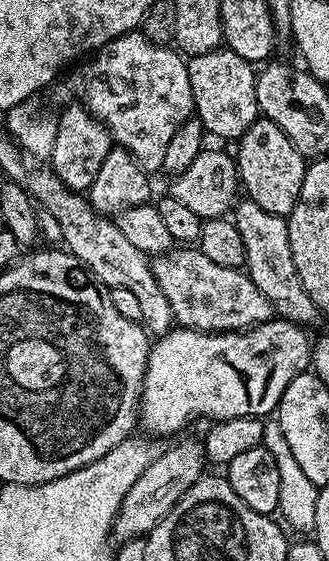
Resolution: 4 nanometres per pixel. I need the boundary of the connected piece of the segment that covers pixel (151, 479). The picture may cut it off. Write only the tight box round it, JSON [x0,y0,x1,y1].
[112,440,206,544]

